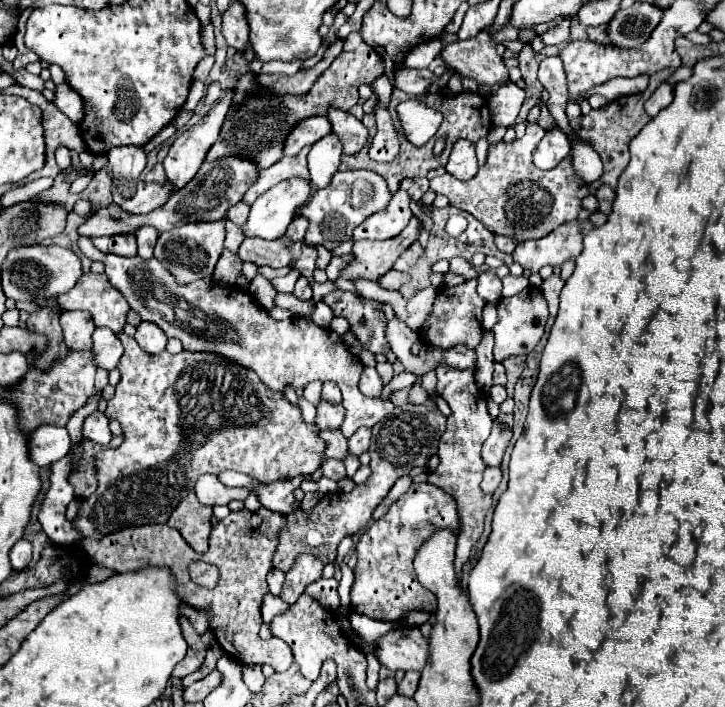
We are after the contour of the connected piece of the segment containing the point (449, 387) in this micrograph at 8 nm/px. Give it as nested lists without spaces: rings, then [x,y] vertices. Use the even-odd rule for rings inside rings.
[[[442,364],[442,366],[438,366],[436,374],[438,374],[436,390],[448,402],[448,406],[452,408],[452,414],[448,416],[446,432],[442,434],[440,444],[438,444],[440,464],[434,472],[428,474],[428,482],[442,488],[444,492],[448,492],[456,500],[458,518],[460,518],[460,532],[458,532],[454,566],[456,566],[456,572],[460,578],[462,564],[468,560],[472,546],[480,538],[482,528],[484,528],[484,516],[486,516],[488,508],[492,506],[492,496],[484,494],[480,490],[480,480],[482,480],[482,474],[486,470],[486,464],[480,458],[480,450],[482,450],[482,444],[492,430],[492,418],[486,410],[486,394],[476,388],[472,368],[470,370],[456,370],[452,366]],[[480,398],[482,398],[482,408],[478,408]]]

